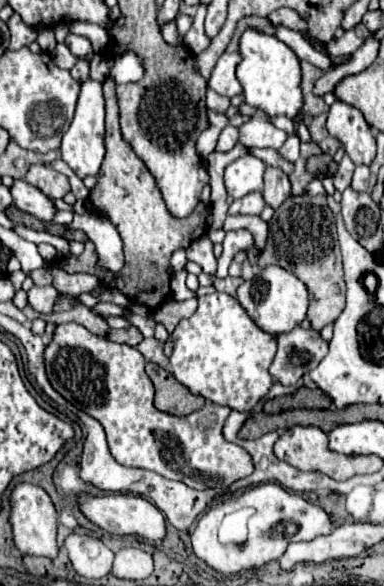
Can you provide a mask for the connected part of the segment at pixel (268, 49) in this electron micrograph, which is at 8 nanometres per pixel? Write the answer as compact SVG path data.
M247 29L239 45L243 61L237 67L237 79L243 85L245 103L267 113L269 117L285 115L295 119L303 109L303 91L301 91L301 67L297 55L275 35L257 33Z

